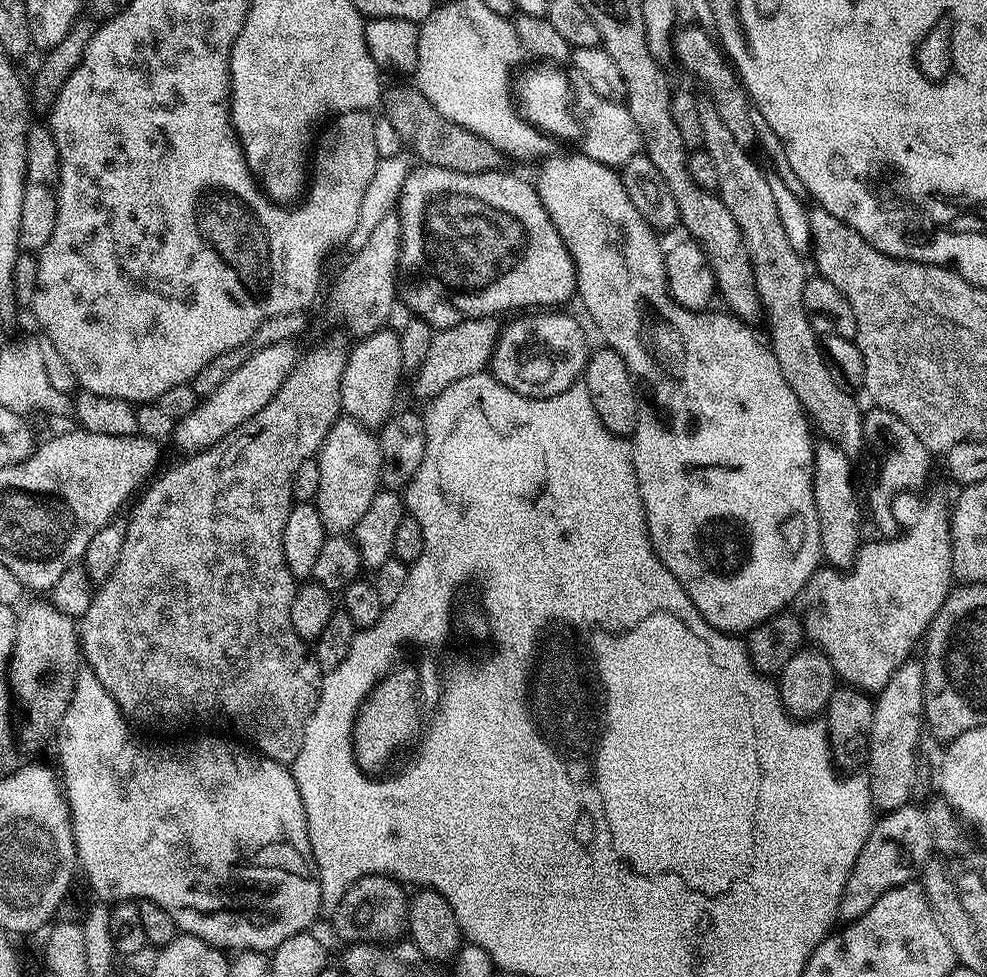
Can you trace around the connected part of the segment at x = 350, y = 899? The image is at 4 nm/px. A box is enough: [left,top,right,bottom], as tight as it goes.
[332,876,409,942]

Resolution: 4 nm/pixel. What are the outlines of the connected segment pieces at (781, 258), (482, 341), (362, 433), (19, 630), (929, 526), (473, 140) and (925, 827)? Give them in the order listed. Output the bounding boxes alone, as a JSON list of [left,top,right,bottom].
[[698,99,866,458],[411,316,502,402],[314,415,382,534],[8,598,82,740],[802,496,954,694],[382,84,502,174],[839,799,968,922]]

